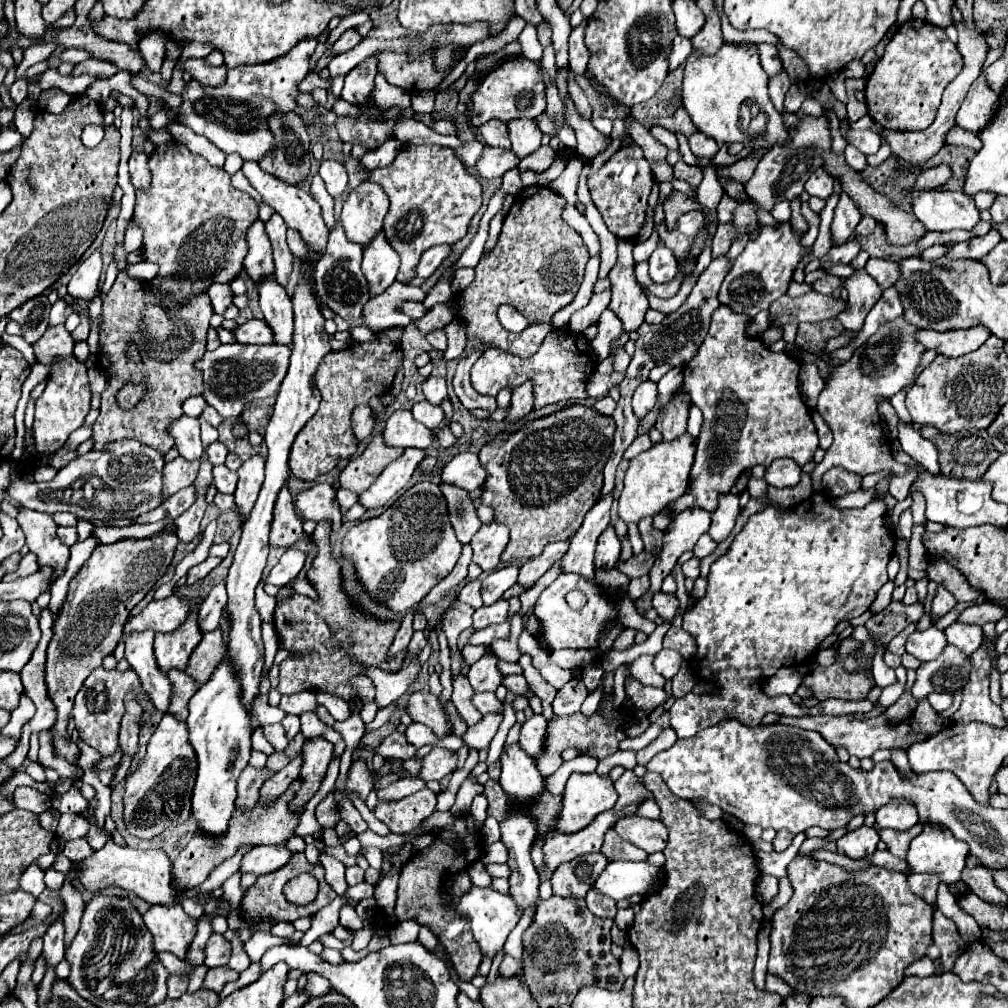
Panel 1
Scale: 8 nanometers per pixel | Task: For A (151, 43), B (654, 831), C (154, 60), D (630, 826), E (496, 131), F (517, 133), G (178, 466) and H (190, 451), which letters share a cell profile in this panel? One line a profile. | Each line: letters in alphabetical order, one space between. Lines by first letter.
A C
B D
E
F
G
H

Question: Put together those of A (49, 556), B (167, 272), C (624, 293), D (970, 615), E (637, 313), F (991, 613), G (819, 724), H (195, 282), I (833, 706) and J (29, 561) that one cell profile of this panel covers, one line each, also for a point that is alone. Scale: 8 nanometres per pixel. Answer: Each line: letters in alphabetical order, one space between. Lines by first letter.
A
B H
C E
D F
G
I
J

